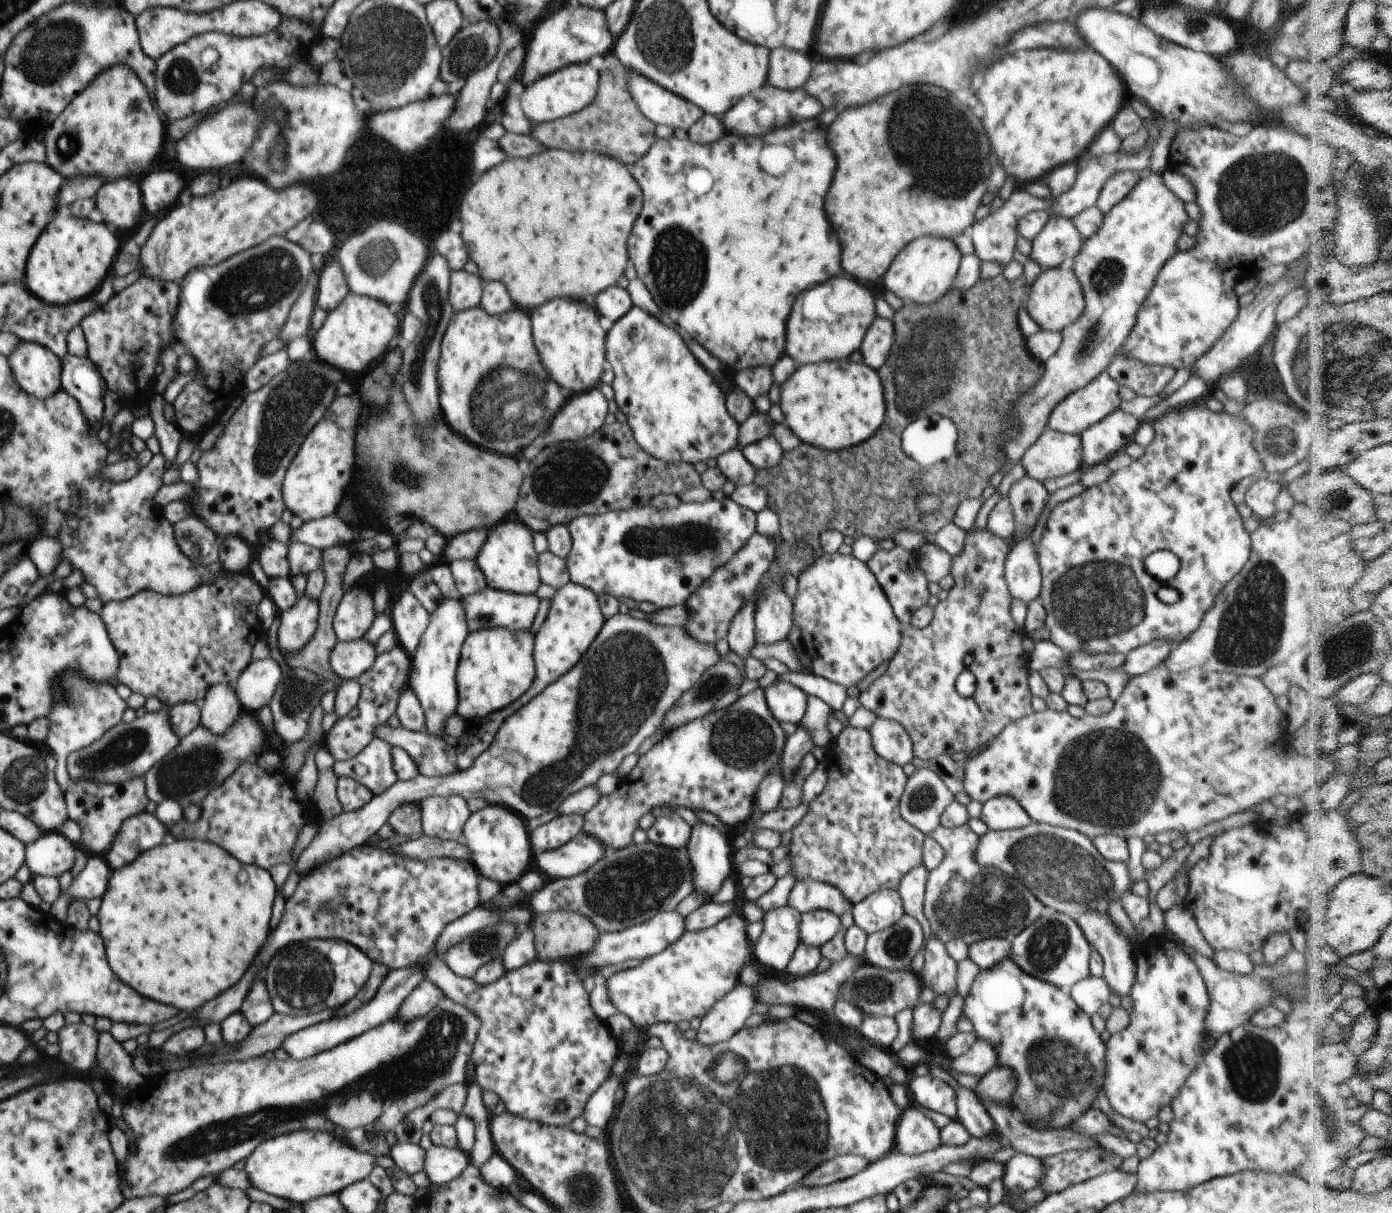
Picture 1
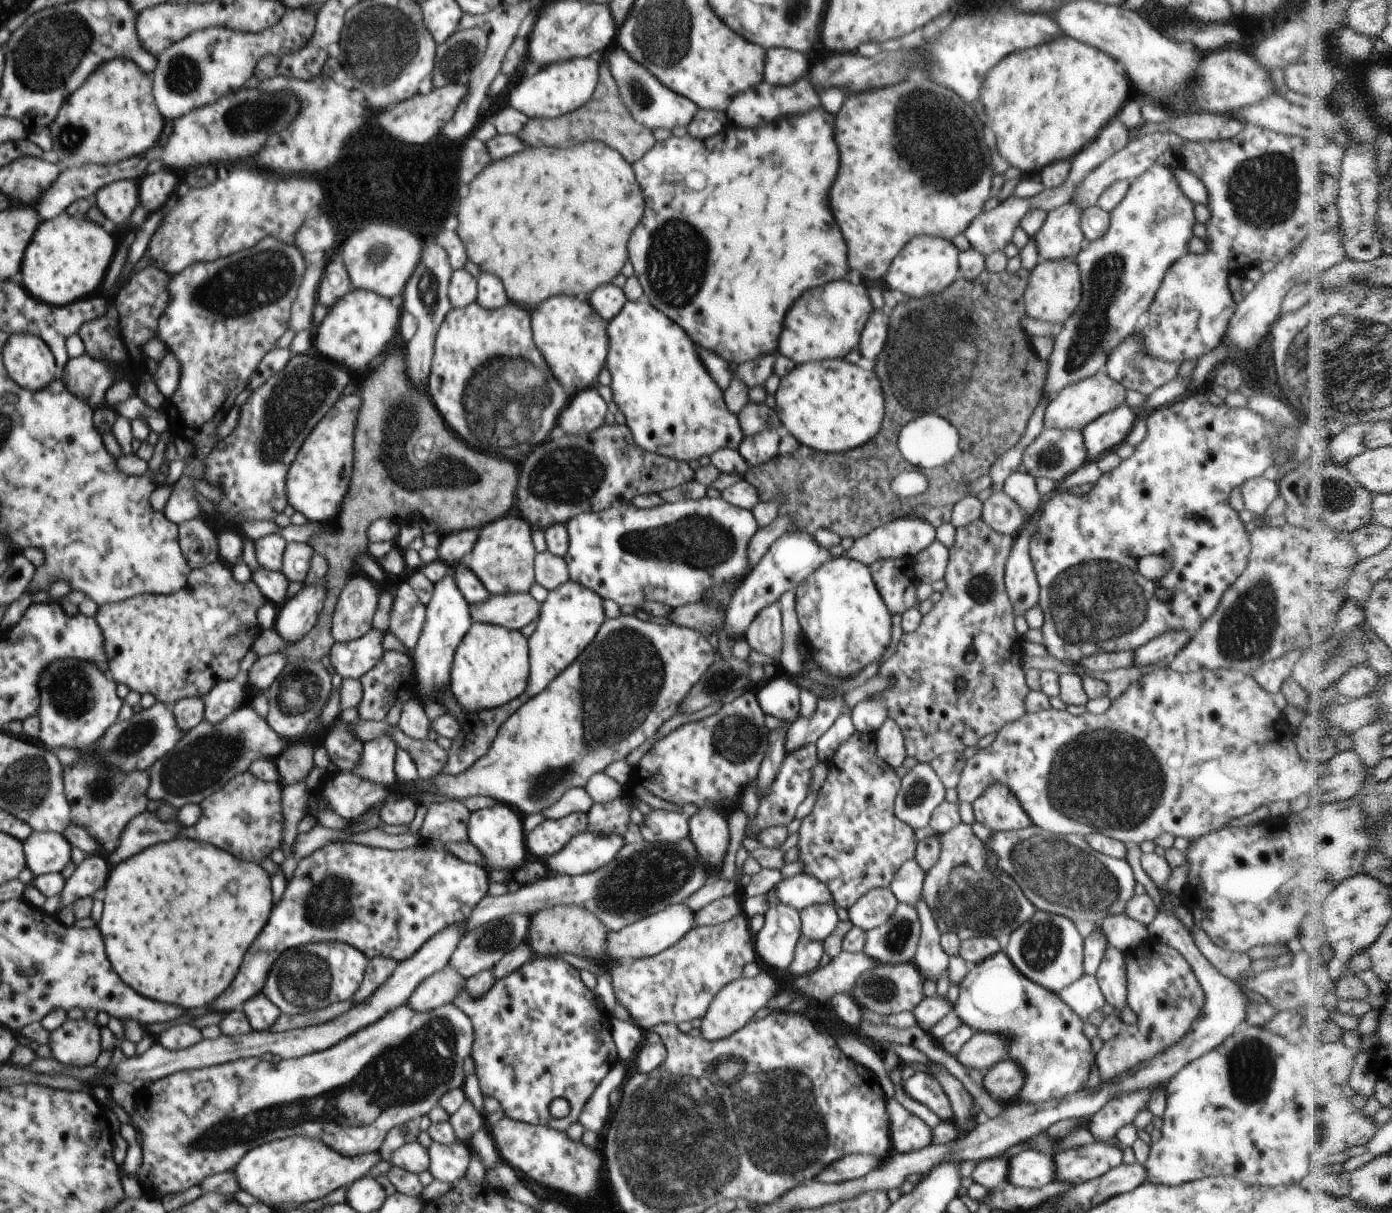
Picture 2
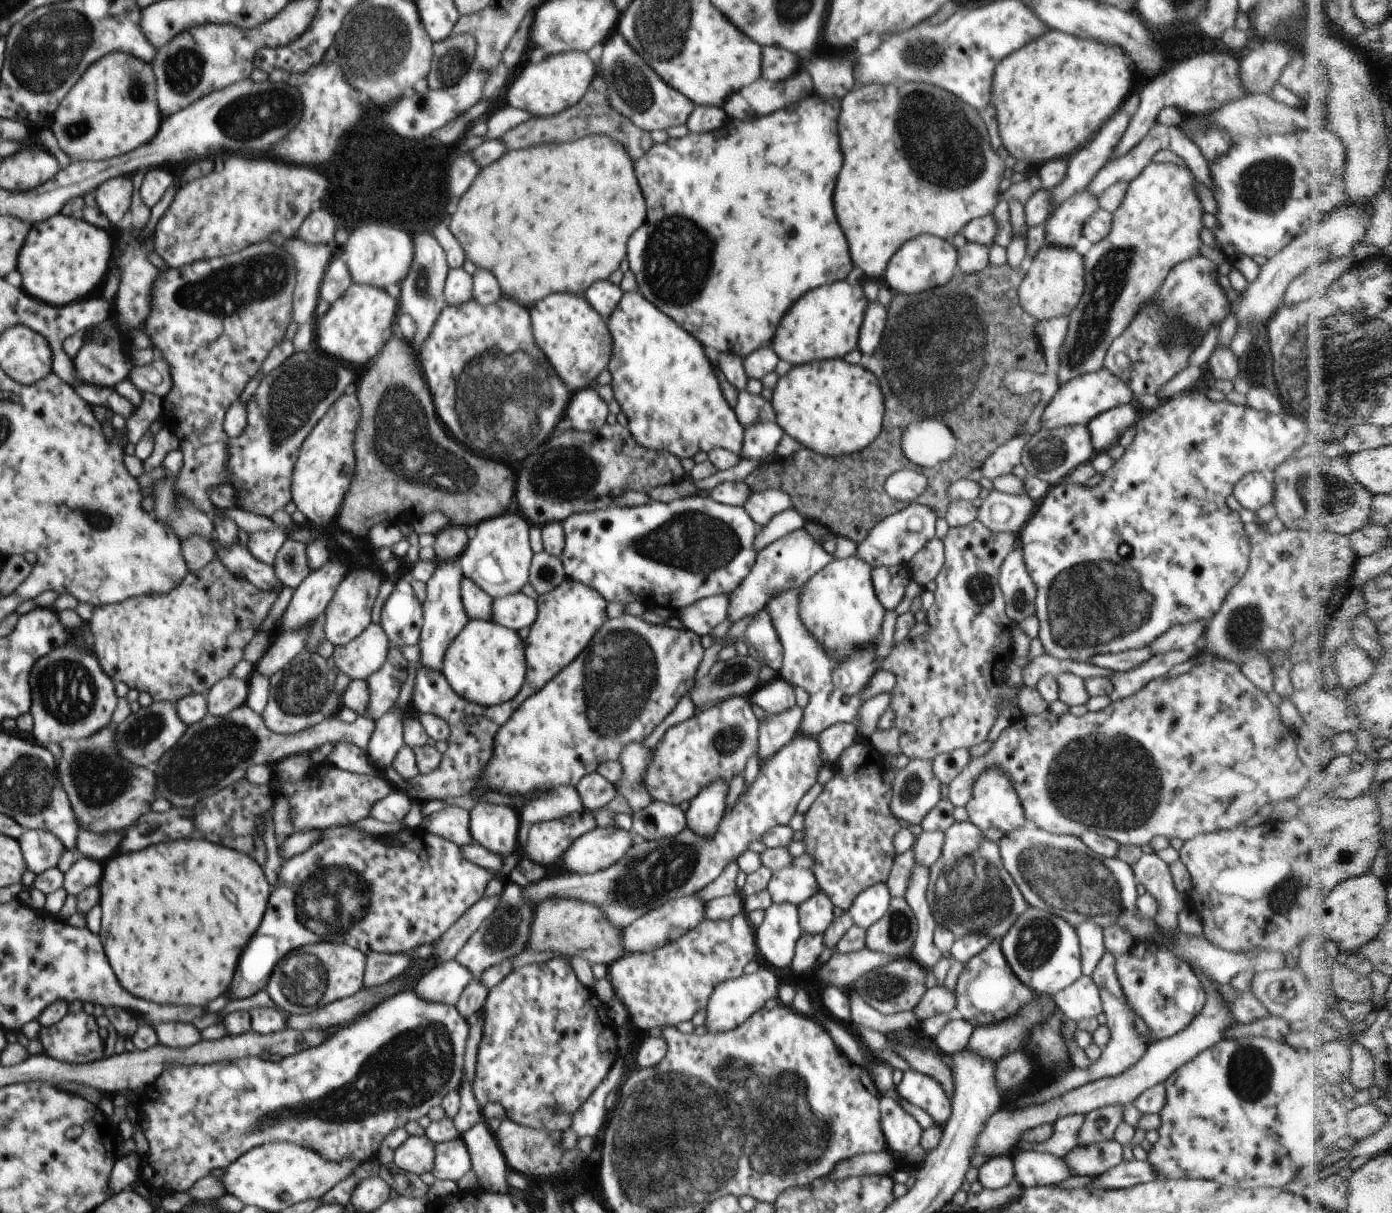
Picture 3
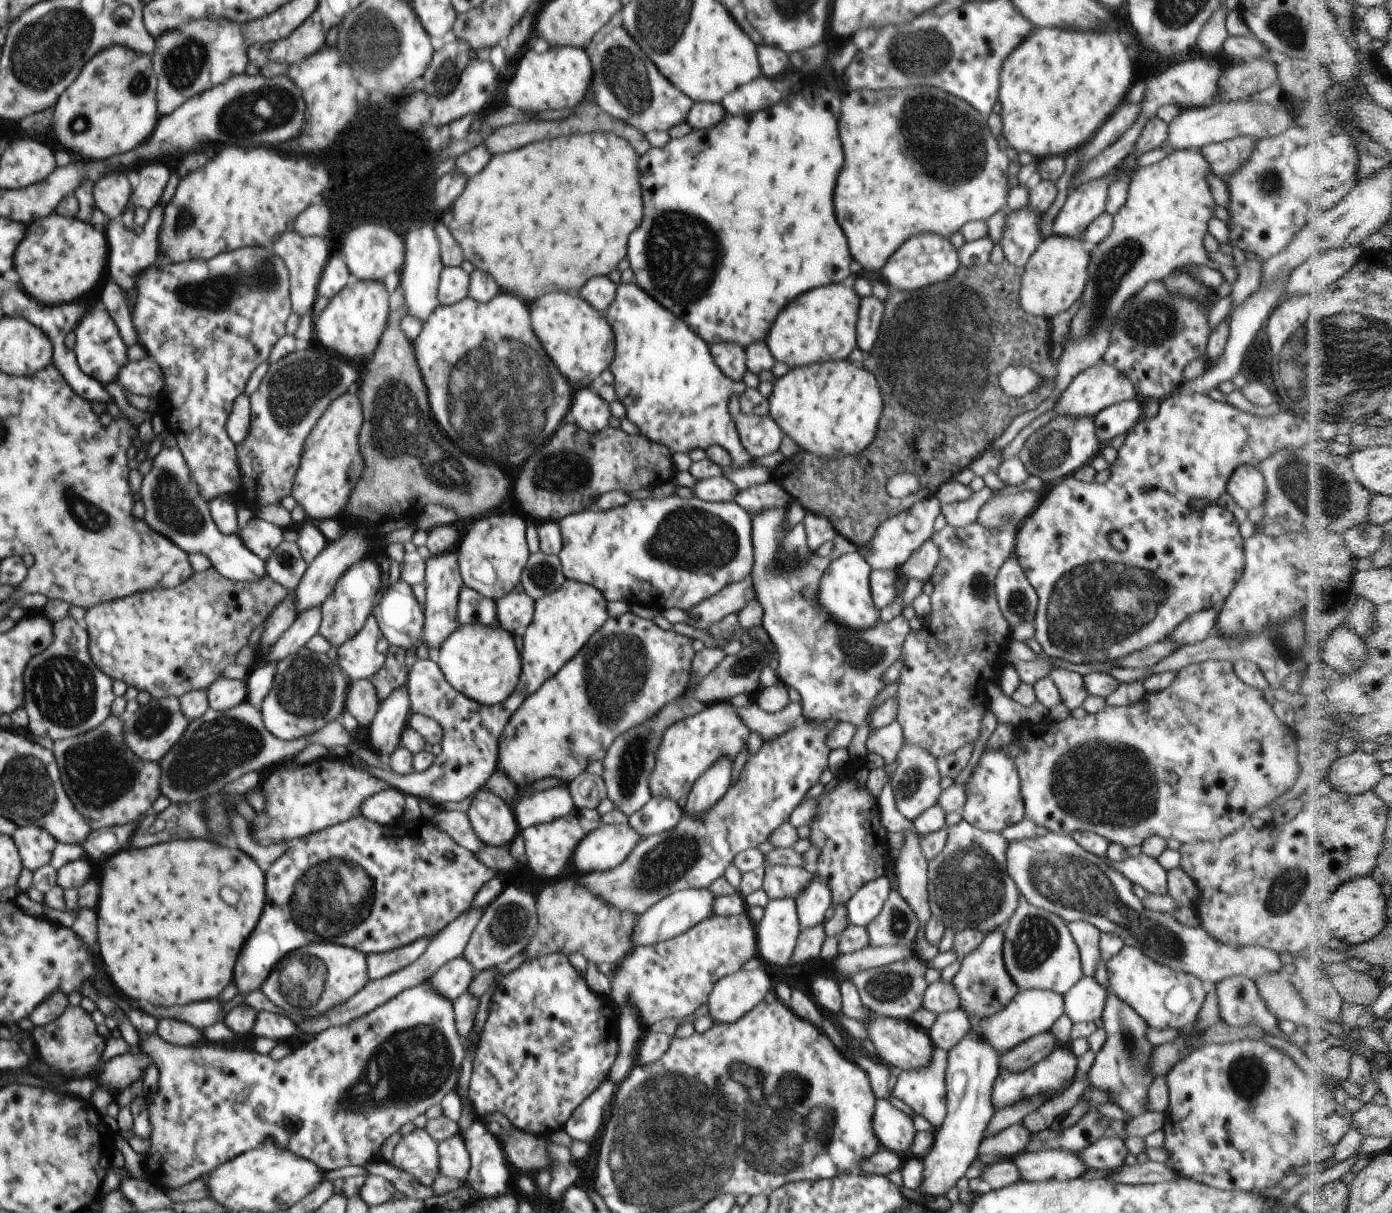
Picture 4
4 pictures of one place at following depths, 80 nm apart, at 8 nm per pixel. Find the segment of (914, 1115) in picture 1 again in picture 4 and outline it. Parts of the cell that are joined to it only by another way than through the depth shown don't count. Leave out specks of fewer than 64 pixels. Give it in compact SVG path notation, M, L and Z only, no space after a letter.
M886 1098L878 1099L876 1102L872 1116L872 1130L881 1148L898 1154L910 1150L917 1132L912 1118Z

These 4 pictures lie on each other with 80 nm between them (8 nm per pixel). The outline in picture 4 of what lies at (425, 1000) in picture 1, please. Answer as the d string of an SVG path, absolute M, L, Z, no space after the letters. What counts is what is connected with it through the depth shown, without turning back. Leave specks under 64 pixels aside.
M454 958L446 962L439 970L426 981L438 994L448 998L450 1002L456 1001L464 992L468 991L470 982L475 978L478 972L474 966L463 958Z

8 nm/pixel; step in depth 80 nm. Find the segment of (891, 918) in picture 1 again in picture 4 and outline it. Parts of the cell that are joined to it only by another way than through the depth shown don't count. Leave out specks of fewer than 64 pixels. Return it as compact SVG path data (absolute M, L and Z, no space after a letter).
M884 876L874 878L868 884L864 884L846 902L849 924L866 928L872 920L878 917L891 892L891 884Z

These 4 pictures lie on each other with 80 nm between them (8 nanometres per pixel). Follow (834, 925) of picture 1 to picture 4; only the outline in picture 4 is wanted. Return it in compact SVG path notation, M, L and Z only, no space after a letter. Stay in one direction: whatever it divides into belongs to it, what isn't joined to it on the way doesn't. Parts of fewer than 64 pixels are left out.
M813 872L812 882L800 896L796 896L795 902L801 929L825 923L826 910L833 906L828 882L824 882L818 872Z

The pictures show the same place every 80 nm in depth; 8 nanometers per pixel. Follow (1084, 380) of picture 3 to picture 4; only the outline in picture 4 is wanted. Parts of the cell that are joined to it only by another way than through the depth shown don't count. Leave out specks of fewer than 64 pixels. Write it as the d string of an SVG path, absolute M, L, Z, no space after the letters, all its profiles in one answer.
M1100 360L1096 366L1090 366L1090 368L1086 368L1086 370L1082 370L1082 372L1076 374L1076 376L1072 378L1072 382L1070 382L1068 388L1062 392L1062 396L1060 396L1060 399L1056 402L1056 406L1047 413L1038 416L1038 418L1030 422L1028 426L1020 430L1016 438L1014 438L1006 448L1000 450L1000 452L1002 452L1002 456L1004 456L1005 459L1019 455L1020 450L1024 447L1024 442L1028 440L1028 436L1030 436L1032 432L1036 432L1038 428L1046 426L1046 424L1048 424L1050 420L1054 420L1058 414L1062 414L1062 416L1072 416L1072 418L1079 418L1080 416L1090 416L1090 418L1094 418L1100 413L1100 410L1104 410L1104 408L1108 408L1108 406L1112 406L1112 404L1118 404L1118 402L1133 400L1136 395L1134 384L1130 382L1128 376L1124 376L1118 368L1110 366L1108 362Z

